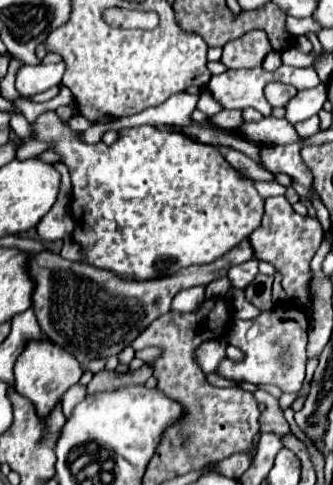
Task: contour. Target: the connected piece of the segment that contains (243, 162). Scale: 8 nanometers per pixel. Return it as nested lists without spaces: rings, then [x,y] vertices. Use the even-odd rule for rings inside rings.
[[[219,148],[219,152],[227,158],[227,162],[233,166],[235,170],[242,171],[245,175],[256,181],[270,181],[274,179],[274,175],[267,172],[263,168],[258,167],[257,163],[251,158],[233,150],[233,148]]]

